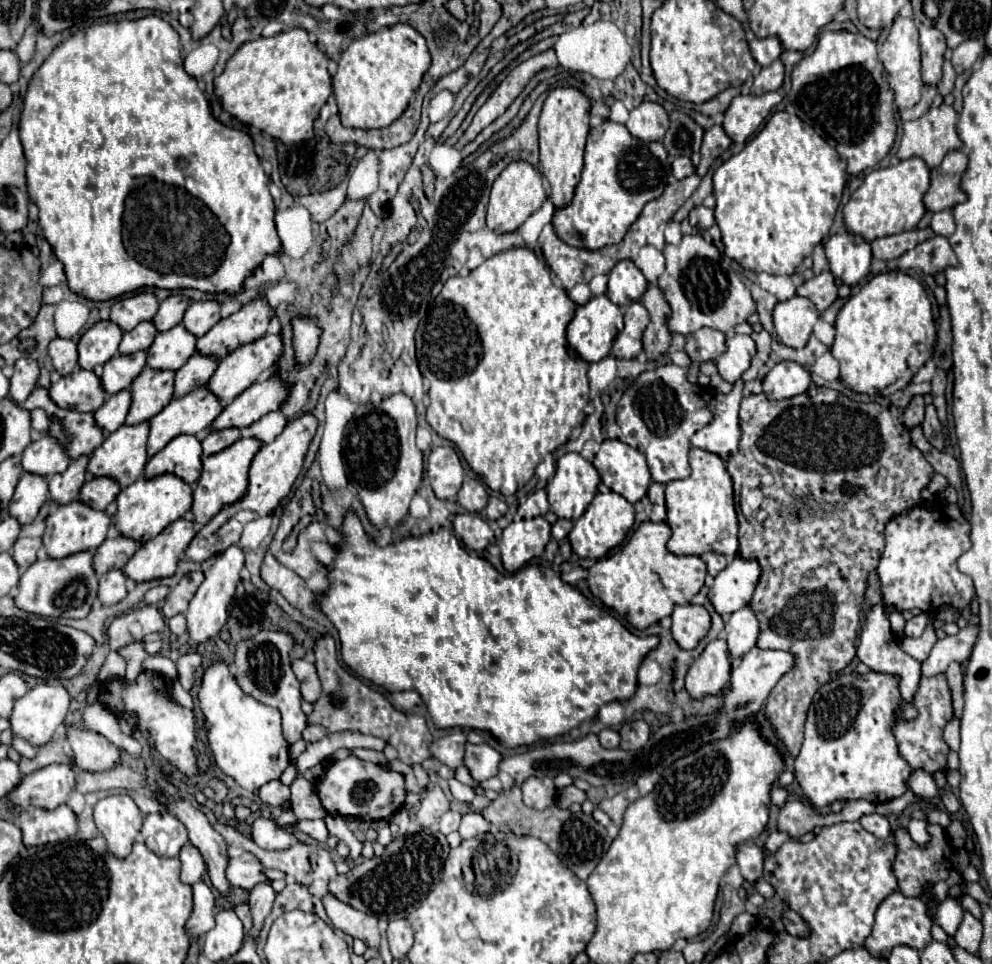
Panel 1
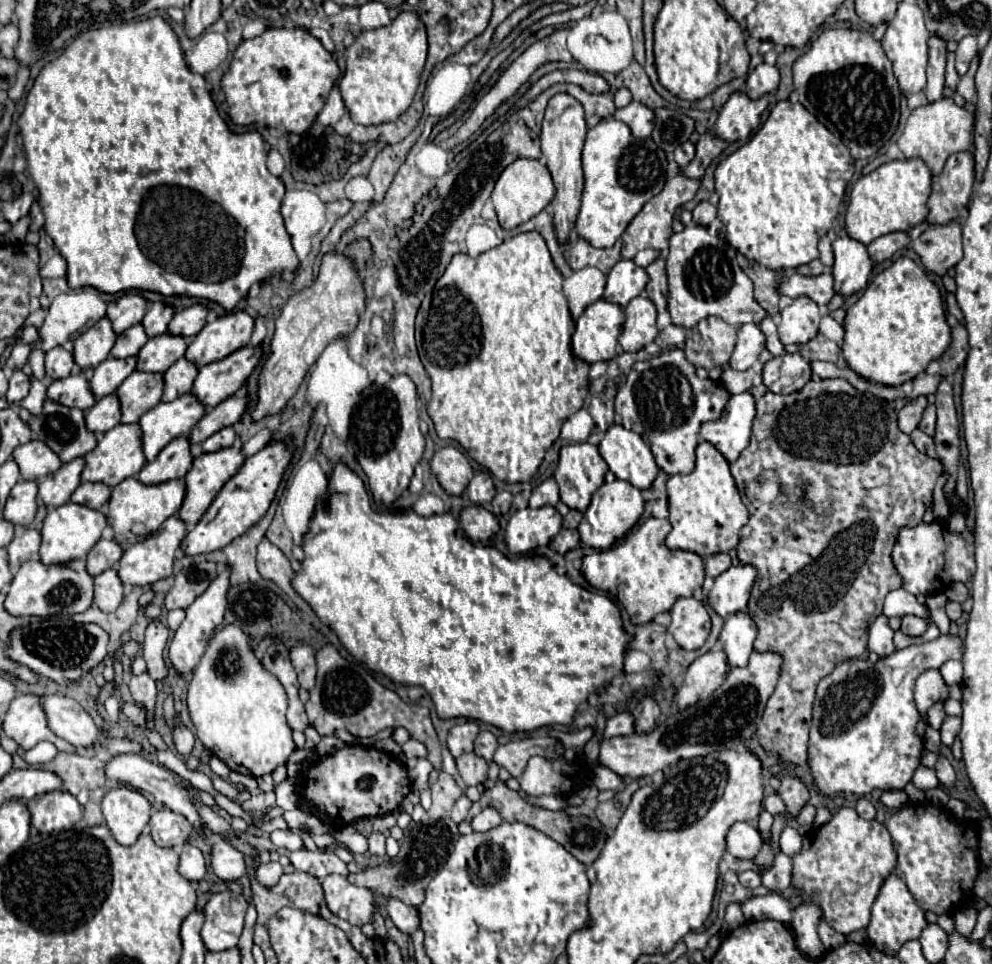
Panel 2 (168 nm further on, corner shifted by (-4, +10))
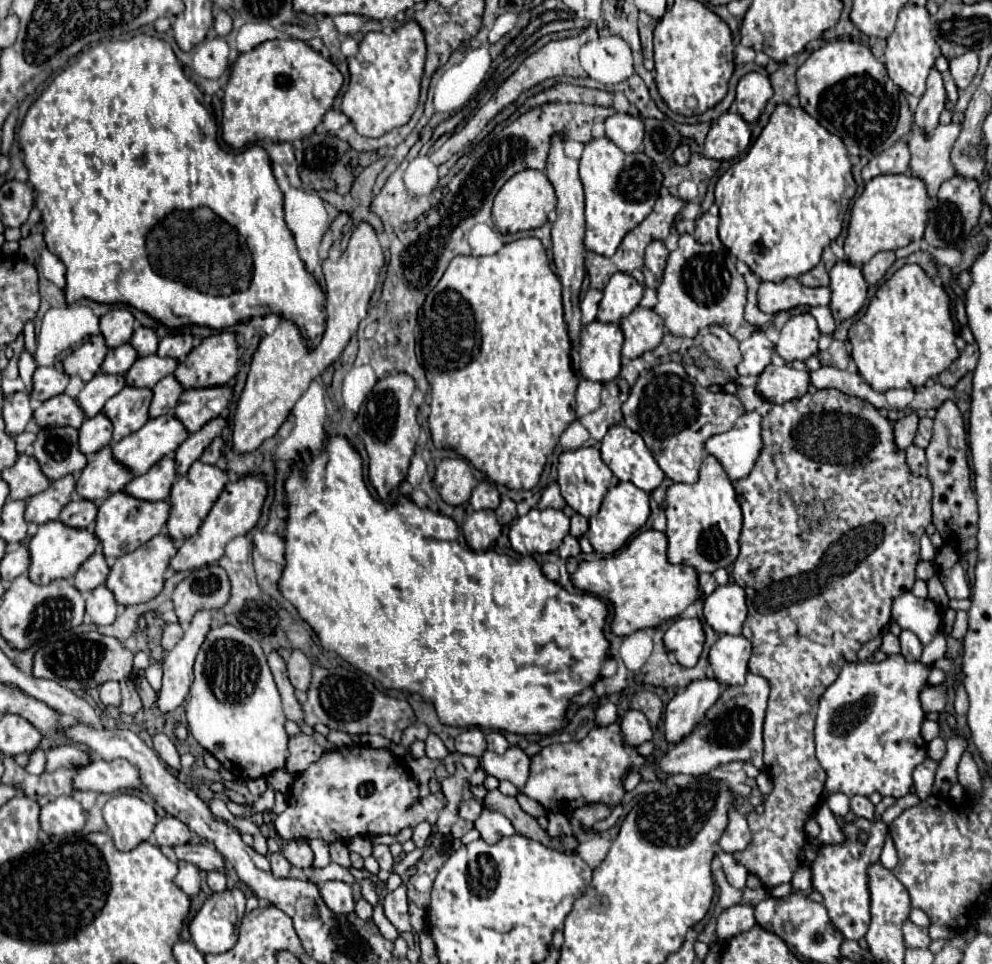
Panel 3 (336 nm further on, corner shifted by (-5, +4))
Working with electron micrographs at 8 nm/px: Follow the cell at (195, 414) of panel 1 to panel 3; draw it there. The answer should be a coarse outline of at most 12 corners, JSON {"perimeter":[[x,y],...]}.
{"perimeter":[[171,413],[111,445],[131,475],[173,455],[187,431]]}

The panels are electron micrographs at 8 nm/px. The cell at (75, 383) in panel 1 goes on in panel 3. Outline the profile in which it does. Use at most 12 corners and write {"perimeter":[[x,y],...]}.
{"perimeter":[[73,397],[41,403],[33,419],[39,429],[75,427],[85,415]]}

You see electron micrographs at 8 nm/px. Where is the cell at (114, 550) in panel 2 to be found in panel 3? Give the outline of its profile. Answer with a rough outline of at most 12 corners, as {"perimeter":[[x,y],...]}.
{"perimeter":[[95,551],[77,571],[73,583],[81,593],[103,585],[109,567]]}

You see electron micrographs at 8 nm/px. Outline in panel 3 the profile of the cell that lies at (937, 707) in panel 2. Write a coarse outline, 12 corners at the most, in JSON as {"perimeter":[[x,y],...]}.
{"perimeter":[[925,721],[921,727],[923,739],[929,743],[939,735],[937,721]]}

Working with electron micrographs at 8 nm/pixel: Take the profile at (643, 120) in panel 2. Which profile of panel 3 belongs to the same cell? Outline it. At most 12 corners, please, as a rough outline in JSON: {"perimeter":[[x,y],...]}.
{"perimeter":[[639,115],[605,119],[605,137],[625,153],[639,151]]}

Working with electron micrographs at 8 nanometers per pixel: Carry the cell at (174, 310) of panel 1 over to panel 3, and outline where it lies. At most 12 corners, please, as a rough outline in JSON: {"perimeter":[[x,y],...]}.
{"perimeter":[[137,327],[131,337],[139,357],[157,351],[157,335],[149,327]]}

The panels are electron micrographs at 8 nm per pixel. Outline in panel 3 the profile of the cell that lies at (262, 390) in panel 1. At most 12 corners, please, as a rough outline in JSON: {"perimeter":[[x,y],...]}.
{"perimeter":[[215,417],[201,431],[189,435],[175,451],[177,475],[221,433],[225,419]]}

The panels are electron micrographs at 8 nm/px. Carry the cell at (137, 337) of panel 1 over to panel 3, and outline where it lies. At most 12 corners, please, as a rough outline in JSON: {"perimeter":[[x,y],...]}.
{"perimeter":[[129,343],[107,353],[101,371],[125,375],[135,359]]}

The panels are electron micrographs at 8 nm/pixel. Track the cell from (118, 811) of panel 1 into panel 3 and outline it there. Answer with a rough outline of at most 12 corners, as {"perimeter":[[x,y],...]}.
{"perimeter":[[113,795],[103,819],[119,851],[147,841],[157,825],[153,805]]}

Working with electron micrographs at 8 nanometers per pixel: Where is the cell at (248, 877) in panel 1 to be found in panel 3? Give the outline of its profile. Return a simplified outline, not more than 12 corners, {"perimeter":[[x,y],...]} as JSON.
{"perimeter":[[213,843],[175,847],[179,861],[203,871],[225,871],[223,857]]}

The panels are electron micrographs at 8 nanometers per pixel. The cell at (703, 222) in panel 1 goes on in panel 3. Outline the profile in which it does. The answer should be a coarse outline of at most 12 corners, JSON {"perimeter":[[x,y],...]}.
{"perimeter":[[711,213],[697,217],[693,237],[699,243],[717,239],[719,217]]}

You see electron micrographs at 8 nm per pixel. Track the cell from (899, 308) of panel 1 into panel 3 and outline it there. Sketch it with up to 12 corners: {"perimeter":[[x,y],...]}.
{"perimeter":[[920,250],[849,329],[881,393],[959,357],[949,295]]}

